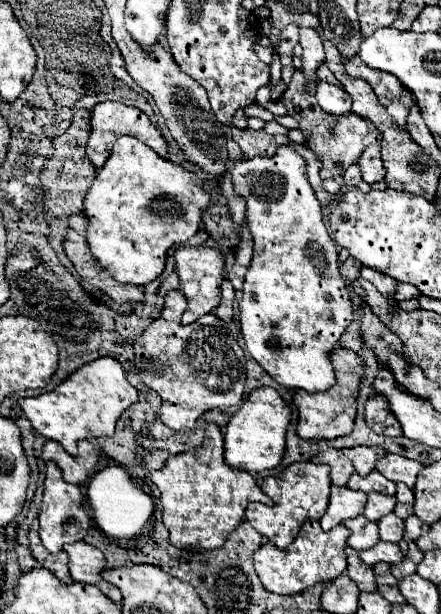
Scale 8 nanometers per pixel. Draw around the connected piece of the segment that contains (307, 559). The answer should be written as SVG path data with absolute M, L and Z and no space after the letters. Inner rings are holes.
M306 521L298 537L286 549L276 549L276 545L264 543L254 553L254 569L268 591L278 595L296 595L320 581L332 581L346 571L346 553L344 553L346 539L348 539L346 525L338 525L330 531L324 531L318 521Z

